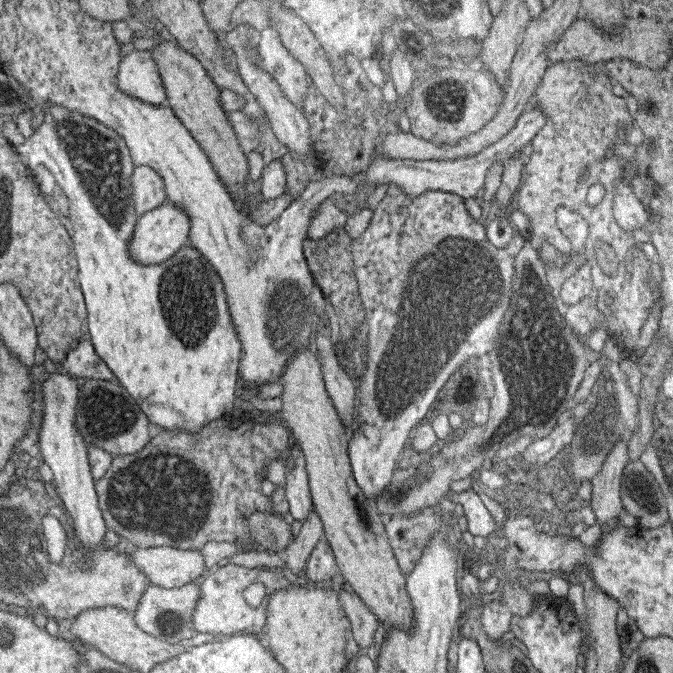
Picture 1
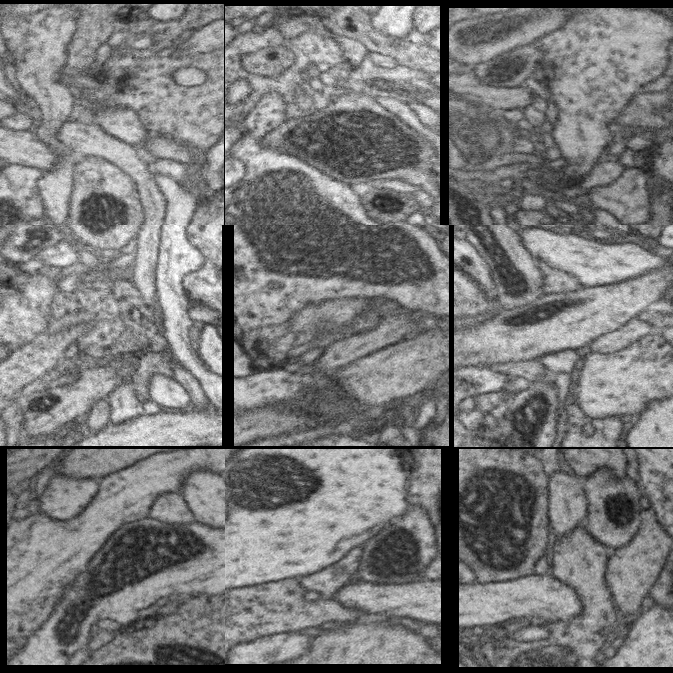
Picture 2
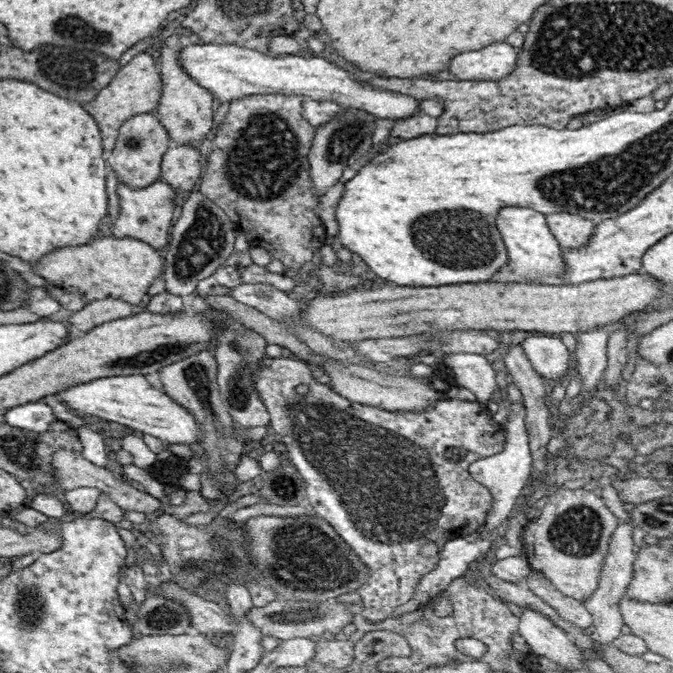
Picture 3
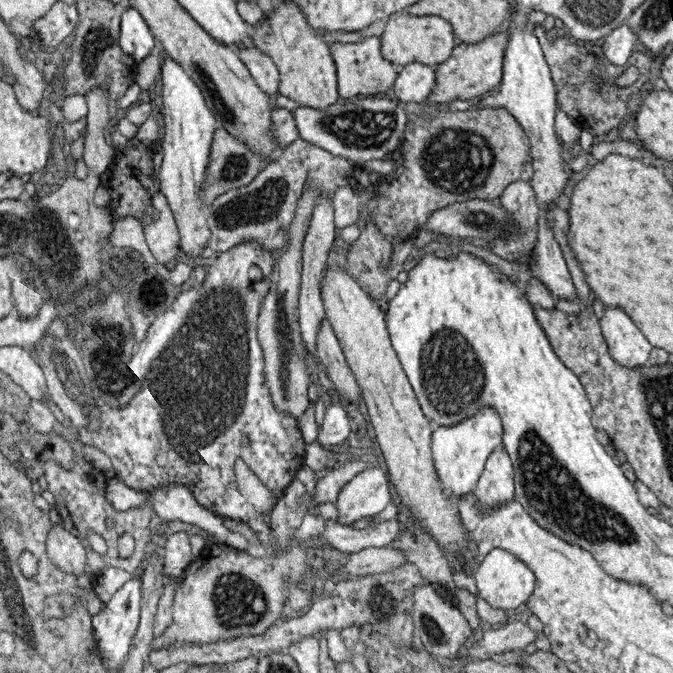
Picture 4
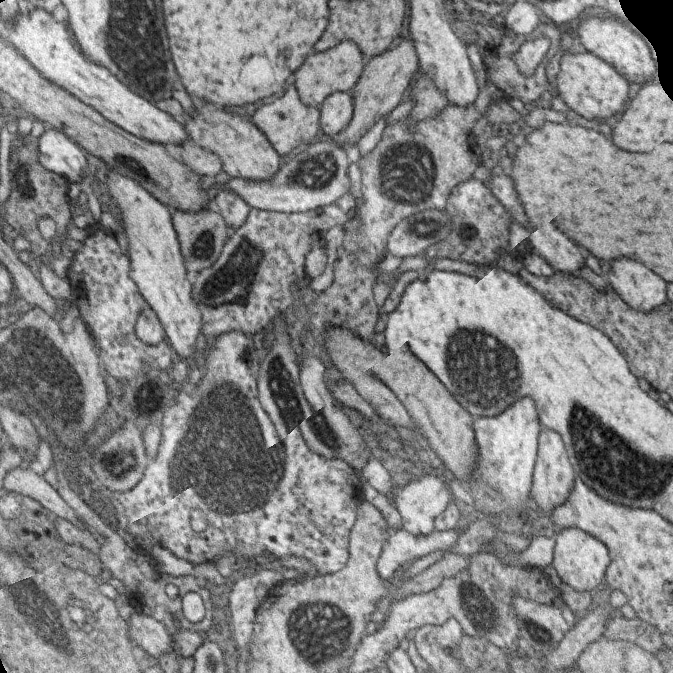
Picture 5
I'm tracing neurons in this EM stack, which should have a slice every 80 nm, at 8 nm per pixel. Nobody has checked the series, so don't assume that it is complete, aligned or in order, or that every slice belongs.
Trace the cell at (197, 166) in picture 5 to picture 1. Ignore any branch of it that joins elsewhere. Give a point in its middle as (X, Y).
(363, 623)

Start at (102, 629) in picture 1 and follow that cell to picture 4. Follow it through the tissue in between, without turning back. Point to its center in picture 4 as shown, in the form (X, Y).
(475, 14)

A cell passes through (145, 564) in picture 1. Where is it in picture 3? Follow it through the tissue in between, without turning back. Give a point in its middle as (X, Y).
(181, 166)

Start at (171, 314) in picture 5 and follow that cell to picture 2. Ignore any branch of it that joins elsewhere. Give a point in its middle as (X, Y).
(594, 265)

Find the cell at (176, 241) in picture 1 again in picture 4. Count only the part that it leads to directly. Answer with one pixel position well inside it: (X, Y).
(460, 449)

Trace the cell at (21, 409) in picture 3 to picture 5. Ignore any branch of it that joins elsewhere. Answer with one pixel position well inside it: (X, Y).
(59, 155)

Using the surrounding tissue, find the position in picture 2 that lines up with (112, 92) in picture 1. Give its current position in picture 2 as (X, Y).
(82, 531)

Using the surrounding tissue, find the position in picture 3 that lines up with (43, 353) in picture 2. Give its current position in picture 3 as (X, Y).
(667, 403)

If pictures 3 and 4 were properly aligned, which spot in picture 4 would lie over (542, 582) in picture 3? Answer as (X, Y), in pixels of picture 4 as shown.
(176, 582)

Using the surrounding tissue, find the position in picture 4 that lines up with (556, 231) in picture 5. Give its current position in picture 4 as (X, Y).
(565, 268)

